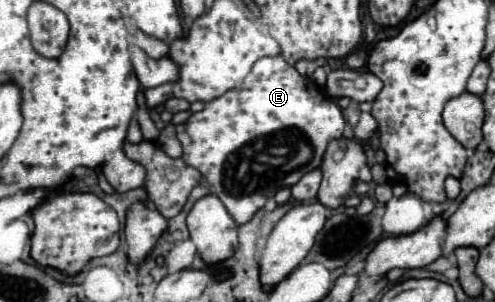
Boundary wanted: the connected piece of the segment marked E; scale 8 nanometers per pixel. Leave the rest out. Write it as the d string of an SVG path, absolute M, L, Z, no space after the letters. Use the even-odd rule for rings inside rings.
M281 55L261 57L253 71L219 99L213 99L205 105L203 111L193 113L187 123L177 125L177 137L183 145L183 161L209 181L213 195L221 199L229 215L241 225L247 223L269 197L279 189L295 185L305 173L319 169L323 161L323 151L331 139L341 139L345 129L345 119L339 105L329 99L317 83L297 73Z

